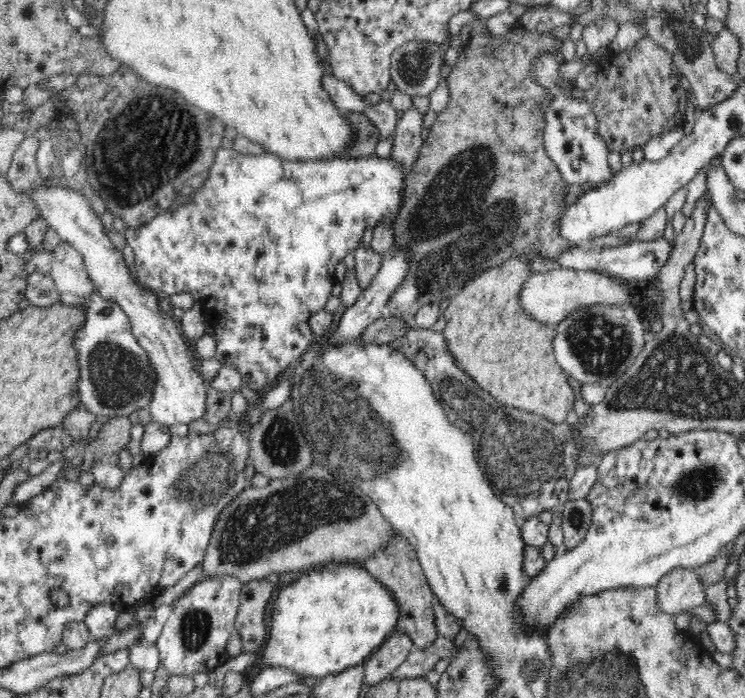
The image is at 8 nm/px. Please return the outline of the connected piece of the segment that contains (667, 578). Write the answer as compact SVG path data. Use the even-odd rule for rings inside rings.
M673 568L655 586L658 607L675 616L706 603L706 586L696 570Z

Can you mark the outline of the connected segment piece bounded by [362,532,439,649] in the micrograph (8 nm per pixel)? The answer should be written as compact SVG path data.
M396 532L379 551L373 552L372 556L362 563L364 568L367 568L378 582L392 591L392 597L398 603L400 618L398 618L399 622L392 632L398 631L408 634L412 639L414 648L423 649L430 646L431 642L439 636L436 631L435 614L433 613L435 594L431 591L427 578L414 554L412 545Z

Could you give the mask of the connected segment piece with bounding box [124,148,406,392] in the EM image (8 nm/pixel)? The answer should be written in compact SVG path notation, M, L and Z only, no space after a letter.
M218 148L213 163L209 166L208 177L202 179L198 191L184 205L178 206L174 211L162 211L150 222L138 228L128 227L125 230L127 252L132 256L133 273L137 284L152 292L166 292L166 294L201 292L201 302L208 306L212 326L214 326L217 343L215 358L221 363L234 365L241 373L243 381L256 392L278 384L284 376L291 373L292 368L299 363L300 358L307 352L312 344L314 335L308 318L324 309L324 305L332 294L332 286L336 281L334 270L336 264L354 252L362 240L366 228L376 228L382 220L392 226L402 206L402 188L405 177L402 165L394 159L378 157L359 157L358 159L322 159L322 160L284 160L276 155L240 154L233 148Z

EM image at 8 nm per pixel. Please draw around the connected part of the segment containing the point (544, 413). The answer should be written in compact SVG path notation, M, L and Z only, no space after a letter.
M526 256L512 257L504 263L488 267L450 297L448 306L442 313L446 318L442 333L446 337L448 351L455 357L456 363L480 388L500 401L501 405L536 414L553 424L562 424L572 419L576 400L572 386L568 385L568 376L555 358L555 328L528 317L520 305L520 292L524 288L524 282L533 273L526 265Z

